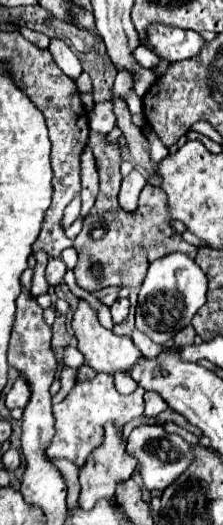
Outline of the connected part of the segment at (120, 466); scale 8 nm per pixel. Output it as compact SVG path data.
M114 423L106 425L102 445L96 447L88 455L86 463L80 467L80 487L82 487L82 491L80 491L80 499L78 501L80 501L82 509L92 509L98 499L112 499L116 495L116 485L124 483L124 481L128 481L132 477L132 473L134 473L138 463L126 451L126 445L128 445L128 441L122 437L122 431Z

